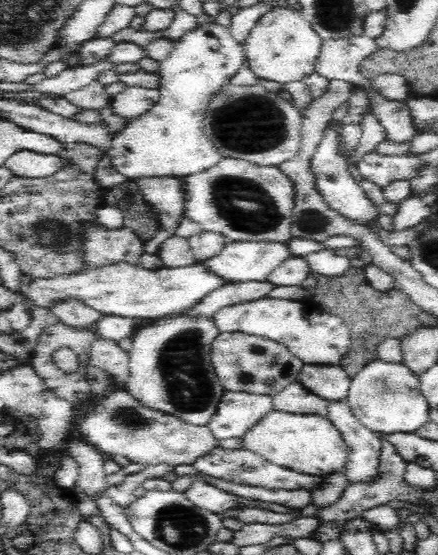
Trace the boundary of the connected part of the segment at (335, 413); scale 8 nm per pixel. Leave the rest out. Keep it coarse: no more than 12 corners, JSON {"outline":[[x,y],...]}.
{"outline":[[347,397],[325,417],[353,447],[346,479],[362,486],[377,472],[383,440],[359,423]]}

